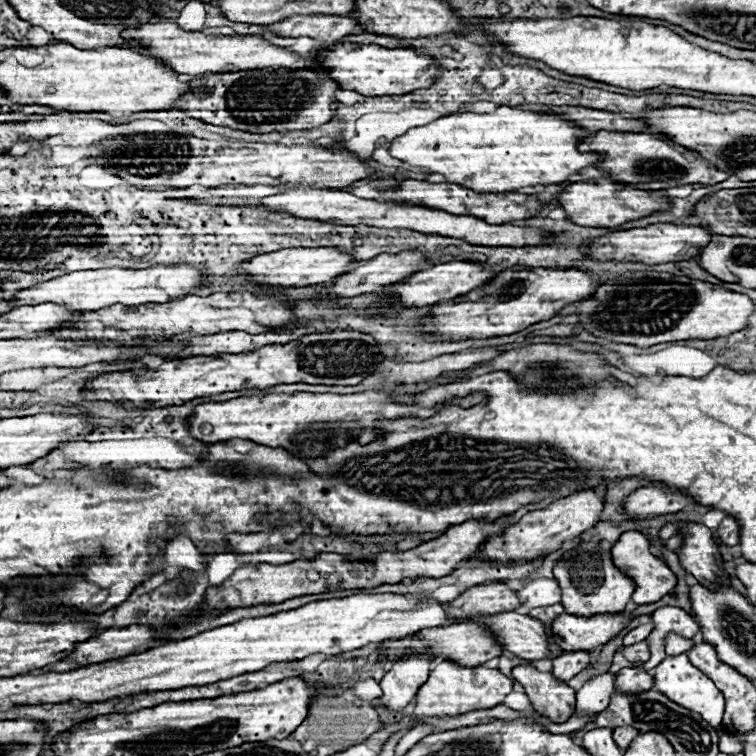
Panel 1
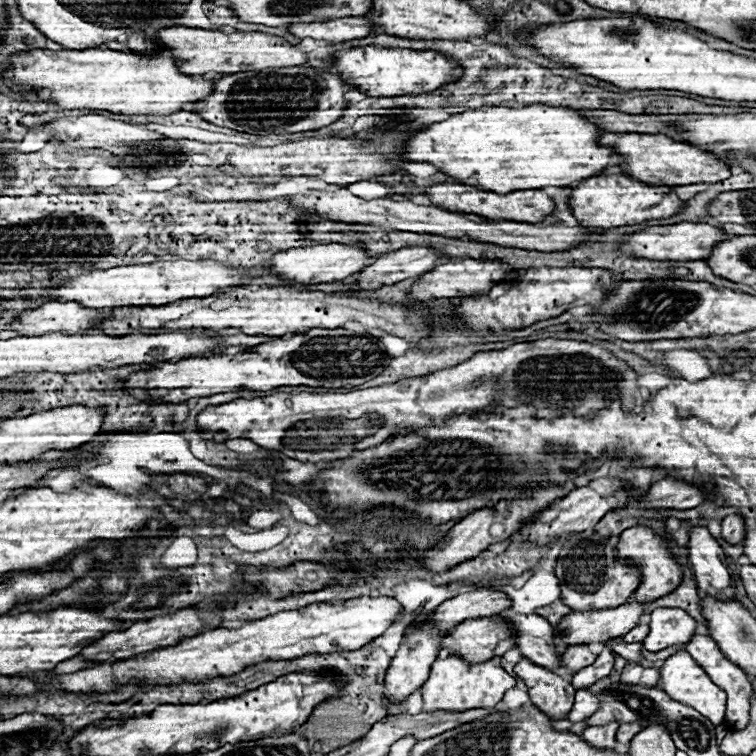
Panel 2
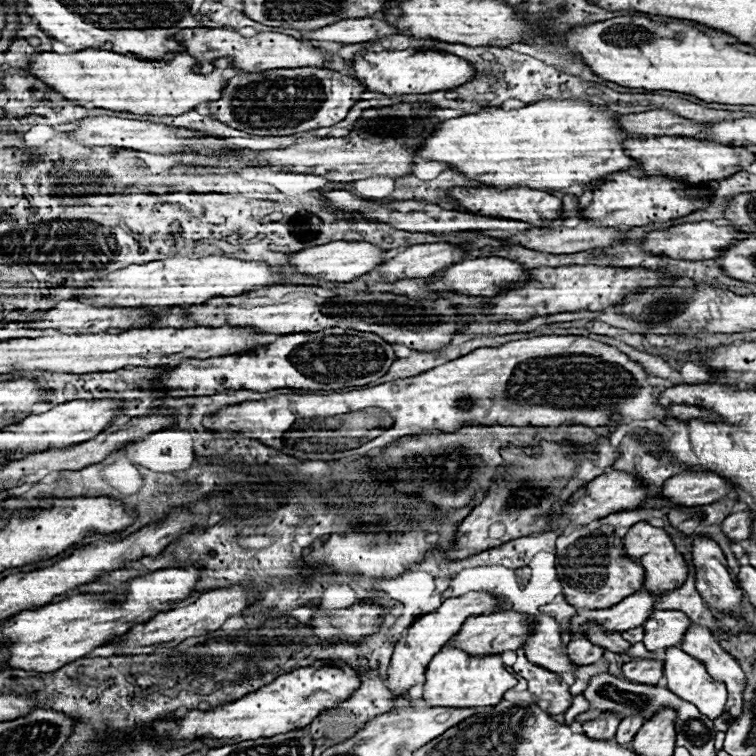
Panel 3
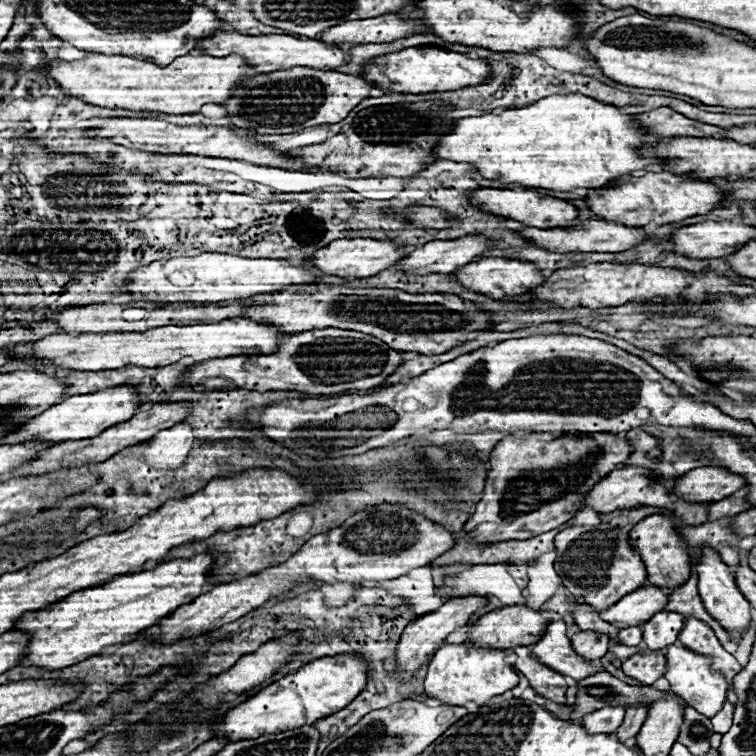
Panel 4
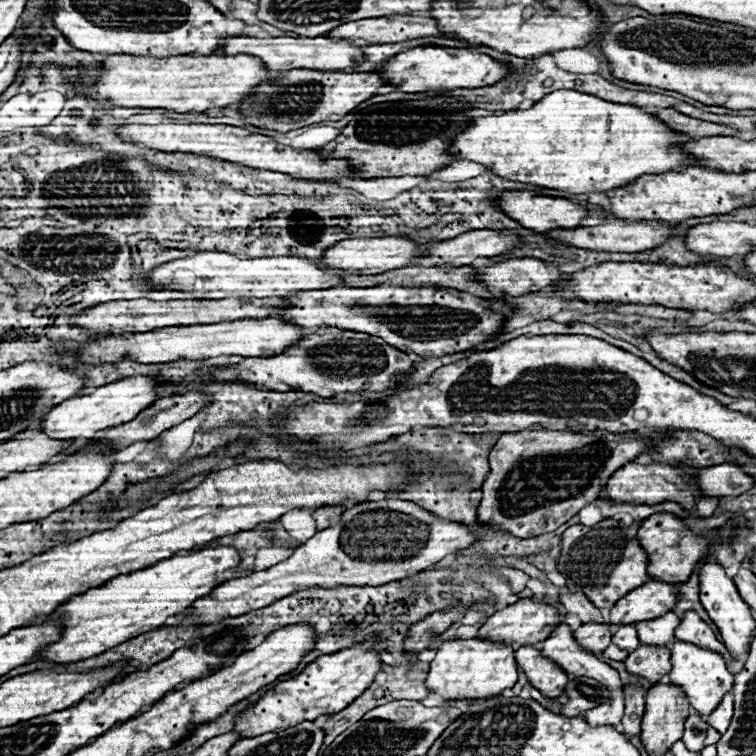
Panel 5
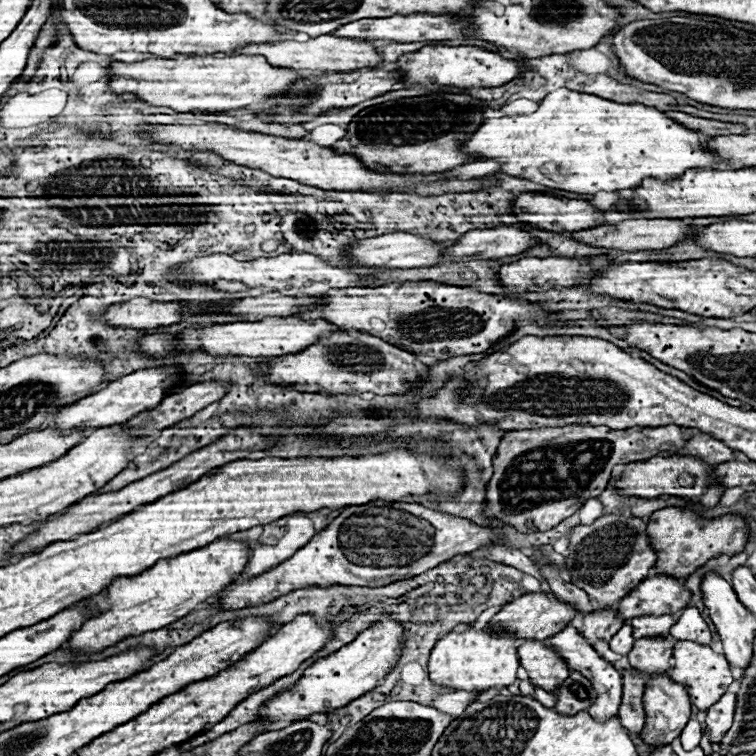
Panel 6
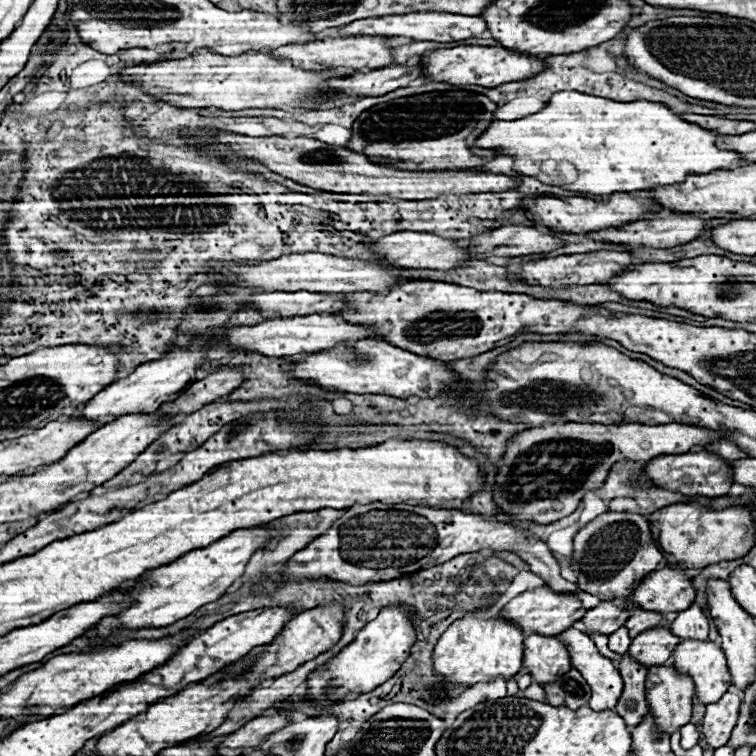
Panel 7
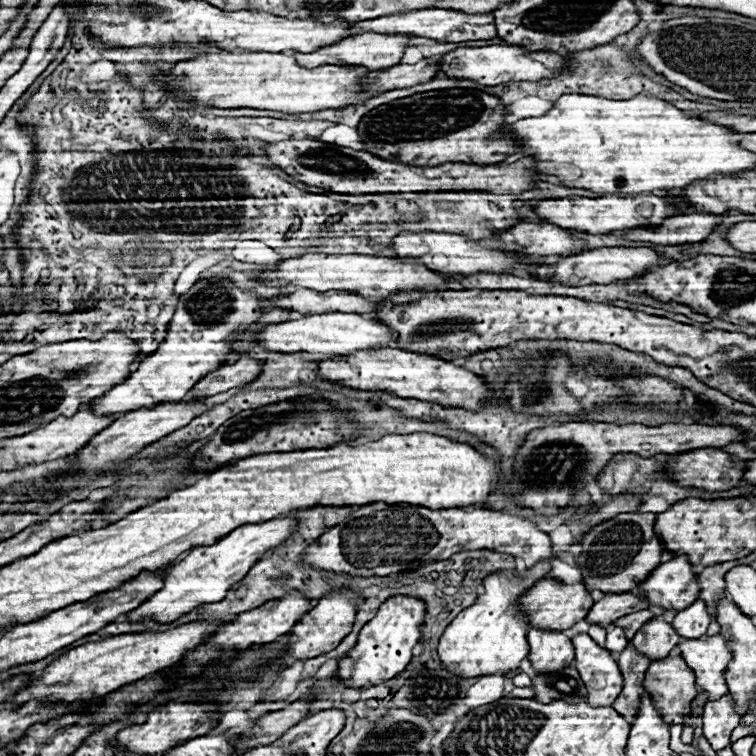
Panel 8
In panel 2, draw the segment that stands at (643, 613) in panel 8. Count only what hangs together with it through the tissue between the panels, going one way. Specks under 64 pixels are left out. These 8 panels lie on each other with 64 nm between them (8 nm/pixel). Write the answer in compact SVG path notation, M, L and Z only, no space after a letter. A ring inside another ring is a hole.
M656 608L648 626L650 632L642 644L646 650L658 652L672 644L686 644L696 630L696 620L680 608Z

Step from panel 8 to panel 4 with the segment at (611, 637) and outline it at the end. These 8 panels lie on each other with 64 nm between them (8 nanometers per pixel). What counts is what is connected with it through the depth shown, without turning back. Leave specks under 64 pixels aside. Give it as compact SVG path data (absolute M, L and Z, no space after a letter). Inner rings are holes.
M640 626L622 628L622 630L618 632L618 640L620 640L624 646L640 646L640 642L642 642L642 630L640 630Z

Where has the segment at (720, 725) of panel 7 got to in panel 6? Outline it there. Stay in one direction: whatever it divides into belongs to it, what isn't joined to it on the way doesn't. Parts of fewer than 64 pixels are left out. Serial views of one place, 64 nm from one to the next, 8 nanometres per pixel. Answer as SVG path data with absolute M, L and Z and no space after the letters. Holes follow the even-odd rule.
M726 692L718 700L718 704L710 706L710 710L706 712L706 730L708 730L708 736L710 736L712 744L722 742L722 738L726 736L726 730L730 730L734 710L736 710L736 694Z

